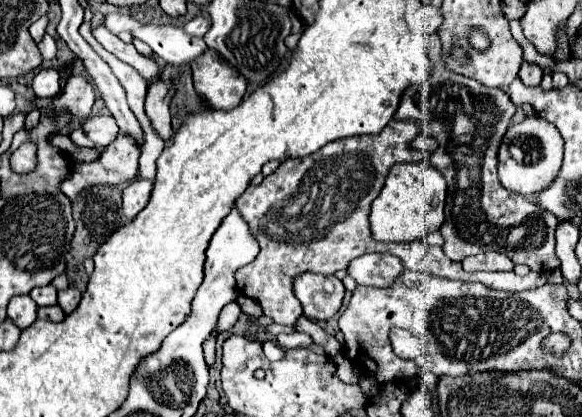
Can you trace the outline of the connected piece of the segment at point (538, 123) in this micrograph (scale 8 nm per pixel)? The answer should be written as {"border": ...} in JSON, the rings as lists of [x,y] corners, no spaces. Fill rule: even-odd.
{"border":[[[530,115],[522,123],[510,125],[498,149],[498,177],[502,187],[520,195],[532,195],[546,189],[560,171],[562,151],[564,141],[558,129],[538,115]]]}

